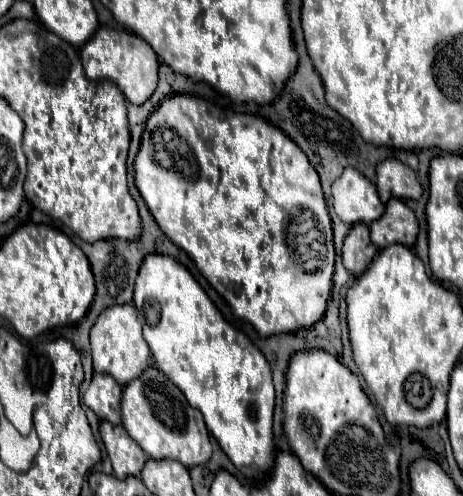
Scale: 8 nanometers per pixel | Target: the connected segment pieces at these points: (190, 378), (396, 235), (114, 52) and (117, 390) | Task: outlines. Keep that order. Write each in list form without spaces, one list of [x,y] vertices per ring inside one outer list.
[[[151,254],[145,258],[137,282],[133,304],[141,314],[143,336],[153,352],[155,366],[169,376],[179,390],[185,394],[191,406],[195,406],[209,428],[209,432],[219,442],[221,450],[229,456],[235,468],[245,478],[261,478],[273,468],[273,408],[275,408],[275,388],[271,382],[271,370],[261,350],[243,334],[235,329],[215,308],[203,288],[195,282],[189,270],[171,256]]]
[[[389,200],[385,214],[371,224],[371,240],[377,248],[385,248],[387,244],[405,244],[413,246],[417,240],[419,222],[411,208],[407,208],[401,200]]]
[[[99,28],[93,38],[81,48],[81,62],[85,68],[87,78],[95,82],[115,82],[123,96],[131,100],[131,104],[143,104],[151,98],[151,94],[157,88],[157,78],[159,78],[159,58],[151,50],[151,46],[127,31],[113,30],[113,28]]]
[[[95,374],[91,386],[83,394],[83,402],[111,424],[121,424],[121,386],[107,374]]]

